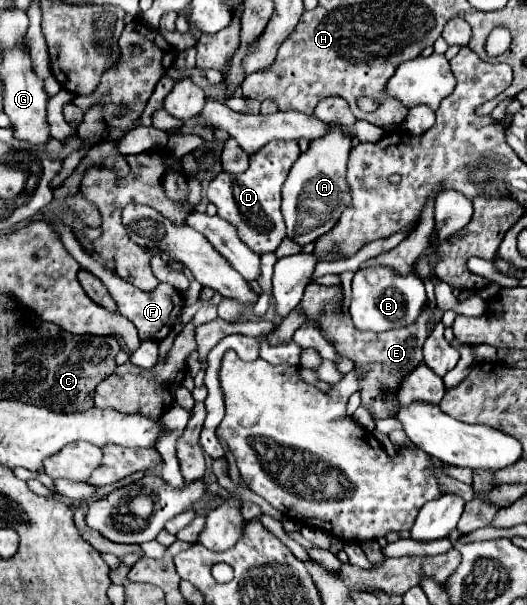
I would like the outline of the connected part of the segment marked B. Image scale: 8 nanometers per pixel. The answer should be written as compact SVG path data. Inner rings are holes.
M373 265L367 269L359 269L353 277L353 295L349 313L357 329L361 331L389 331L397 327L405 327L415 323L417 315L423 311L427 301L423 281L415 273L399 275L391 267Z

